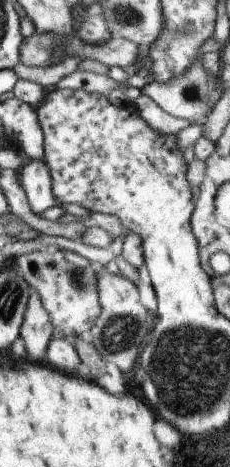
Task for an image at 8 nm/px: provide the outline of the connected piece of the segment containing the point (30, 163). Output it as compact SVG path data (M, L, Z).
M40 159L25 160L18 170L20 187L24 191L24 204L35 215L50 207L60 206L60 203L52 197L51 180L47 165Z

